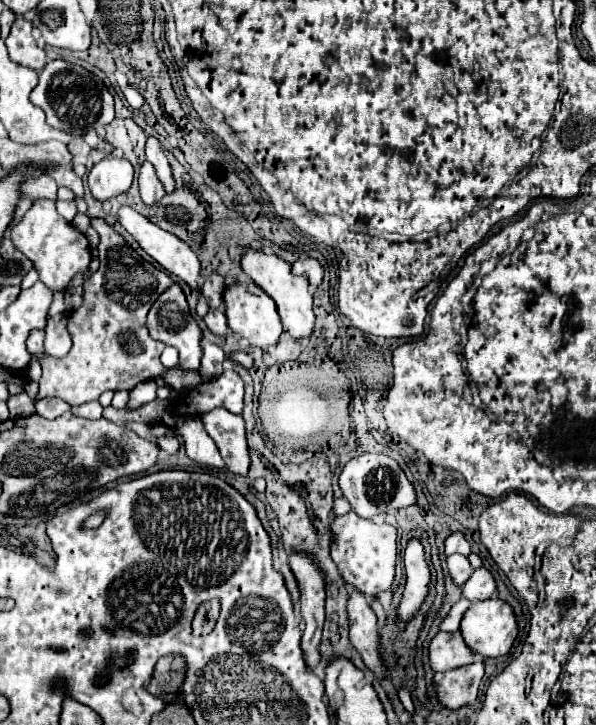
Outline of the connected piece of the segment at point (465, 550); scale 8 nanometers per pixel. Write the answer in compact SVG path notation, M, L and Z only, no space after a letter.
M452 532L448 538L446 538L446 554L454 554L454 552L460 552L464 556L470 554L470 544L466 542L464 534L462 532Z

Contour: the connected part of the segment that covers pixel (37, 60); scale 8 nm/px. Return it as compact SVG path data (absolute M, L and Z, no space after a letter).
M16 18L10 36L6 38L6 48L10 54L10 60L34 70L42 70L46 66L46 52L38 48L36 40L32 38L32 22L24 18Z

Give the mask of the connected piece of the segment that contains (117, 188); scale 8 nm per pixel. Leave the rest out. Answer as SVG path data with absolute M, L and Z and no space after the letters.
M108 156L92 166L88 174L88 188L100 202L116 198L130 190L134 180L134 168L126 158Z

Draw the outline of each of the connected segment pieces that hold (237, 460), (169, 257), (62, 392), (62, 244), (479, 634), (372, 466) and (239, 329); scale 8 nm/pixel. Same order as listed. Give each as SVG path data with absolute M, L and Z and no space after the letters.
M214 408L200 416L204 422L204 428L208 430L208 436L216 440L216 446L220 454L224 456L226 468L234 474L246 476L250 458L248 458L248 446L246 446L246 430L244 420L238 414L228 412L226 408Z
M122 206L120 212L120 222L122 226L132 234L132 238L142 246L144 252L148 252L156 262L160 262L170 274L178 276L180 280L184 280L192 290L198 290L198 278L200 278L200 260L198 256L192 252L192 248L184 242L184 240L178 240L176 236L172 236L170 232L158 228L156 224L152 224L146 216L138 214L134 208L130 206Z
M90 218L90 226L100 234L98 256L100 268L84 282L82 304L68 316L72 348L64 358L46 356L42 364L38 398L62 398L70 406L98 400L104 390L132 390L138 382L162 376L172 388L188 390L204 378L198 372L164 374L160 362L164 344L152 340L146 330L146 314L156 298L170 288L172 278L152 262L140 260L124 238L104 220Z
M36 200L24 214L22 222L10 230L14 246L28 256L40 272L40 280L52 290L64 290L76 272L84 272L90 262L90 248L86 236L70 222L62 220L52 200Z
M490 598L486 602L474 602L466 610L460 630L474 652L498 658L510 650L518 636L518 622L508 602Z
M364 454L350 460L340 474L340 488L342 494L348 498L348 502L352 504L354 512L362 518L372 518L380 512L416 504L416 492L412 482L406 478L398 462L386 454Z
M236 282L236 284L232 284L232 286L226 288L224 302L226 302L228 326L230 326L232 332L236 332L238 336L244 336L248 340L248 344L254 346L254 348L268 350L268 348L272 348L272 346L278 344L278 338L282 334L280 316L276 312L274 300L260 286L256 286L256 284L242 286L240 282Z

